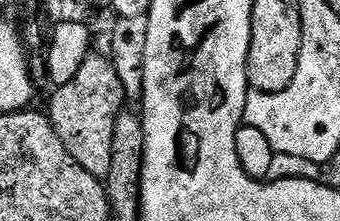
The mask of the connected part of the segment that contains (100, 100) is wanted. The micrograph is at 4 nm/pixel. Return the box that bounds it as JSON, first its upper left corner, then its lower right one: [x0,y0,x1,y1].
[49,53,125,180]

